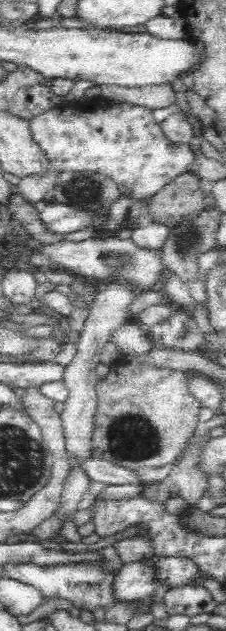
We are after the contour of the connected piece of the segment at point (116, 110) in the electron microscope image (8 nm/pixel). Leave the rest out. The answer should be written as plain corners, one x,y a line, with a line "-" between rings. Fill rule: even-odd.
104,100
90,112
56,107
27,121
32,138
47,156
52,169
60,173
86,171
103,174
117,184
122,196
131,198
133,202
158,194
176,176
186,172
192,173
196,168
196,151
188,144
170,142
162,127
153,119
153,112
136,104

